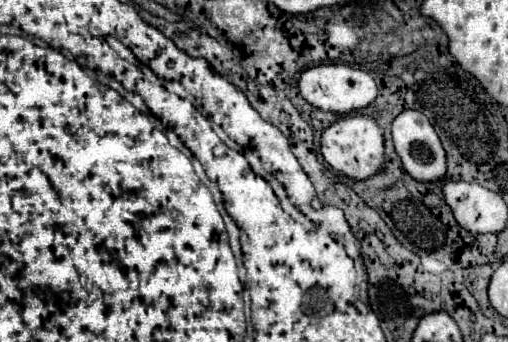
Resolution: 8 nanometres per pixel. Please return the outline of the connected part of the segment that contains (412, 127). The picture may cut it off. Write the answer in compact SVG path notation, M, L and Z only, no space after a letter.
M403 110L393 120L393 144L395 144L395 152L399 154L399 158L403 162L403 168L407 170L407 174L411 178L415 178L419 182L441 182L445 178L445 174L447 174L445 150L425 114L417 112L417 110Z

